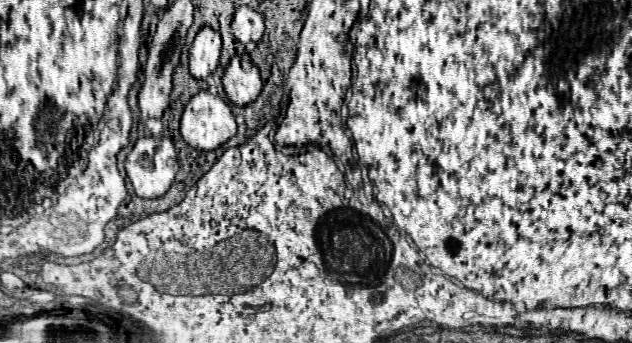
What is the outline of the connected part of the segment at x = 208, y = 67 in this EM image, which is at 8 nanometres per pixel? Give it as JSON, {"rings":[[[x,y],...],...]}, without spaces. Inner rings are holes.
{"rings":[[[202,28],[190,48],[190,74],[196,80],[206,80],[220,66],[222,38],[212,28]]]}

